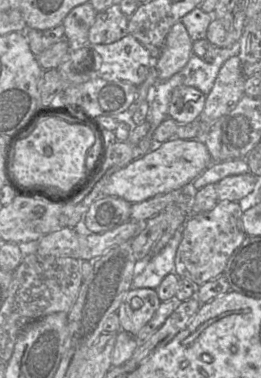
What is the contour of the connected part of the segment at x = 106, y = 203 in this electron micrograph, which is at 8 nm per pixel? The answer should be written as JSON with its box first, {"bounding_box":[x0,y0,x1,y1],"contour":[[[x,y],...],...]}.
{"bounding_box":[84,196,132,233],"contour":[[[101,196],[92,203],[84,219],[92,233],[104,233],[130,220],[132,204],[113,196]]]}

